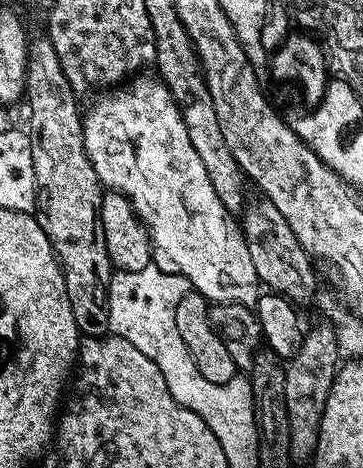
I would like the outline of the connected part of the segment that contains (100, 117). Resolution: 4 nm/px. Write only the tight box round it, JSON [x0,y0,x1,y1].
[81,73,260,308]

